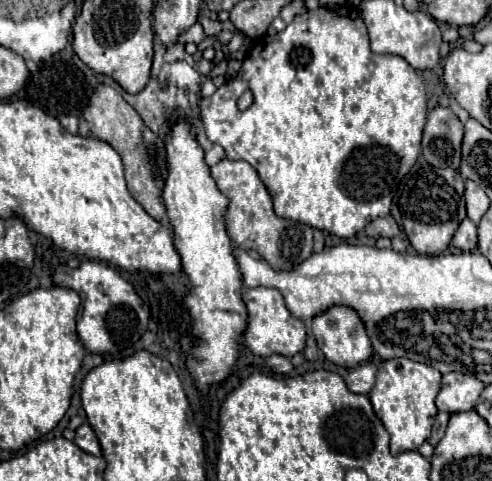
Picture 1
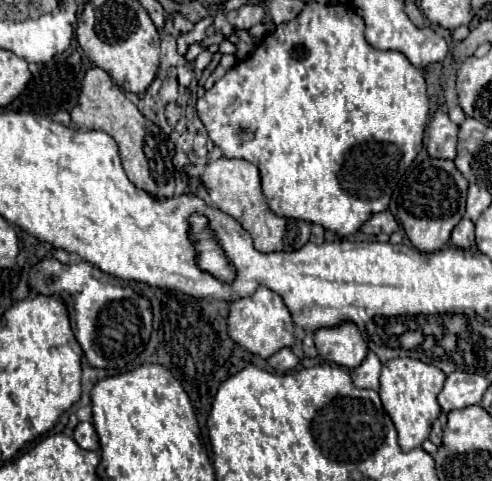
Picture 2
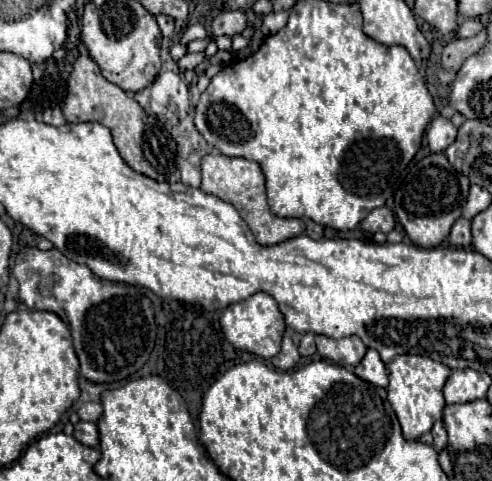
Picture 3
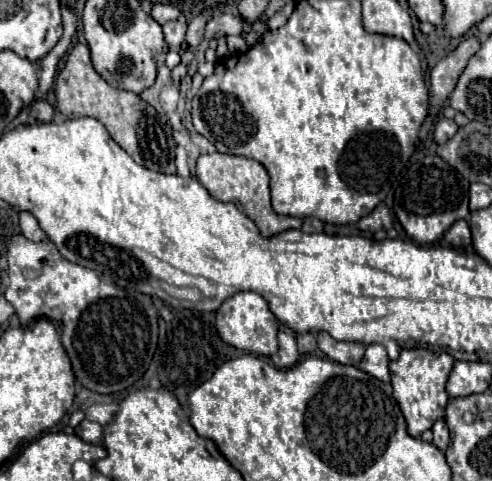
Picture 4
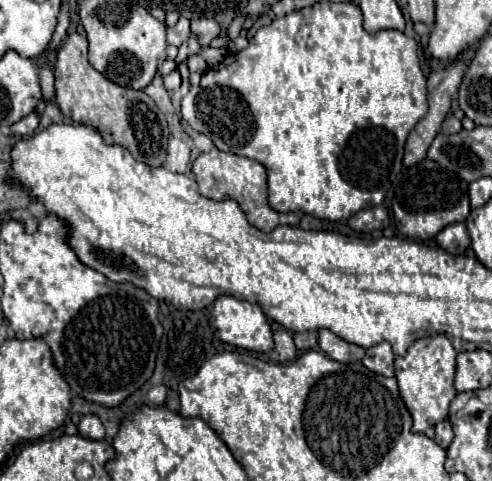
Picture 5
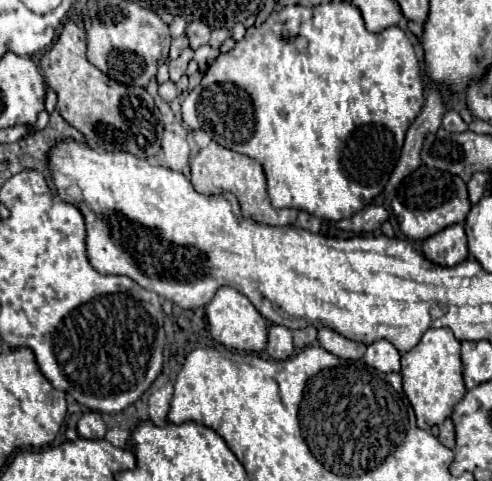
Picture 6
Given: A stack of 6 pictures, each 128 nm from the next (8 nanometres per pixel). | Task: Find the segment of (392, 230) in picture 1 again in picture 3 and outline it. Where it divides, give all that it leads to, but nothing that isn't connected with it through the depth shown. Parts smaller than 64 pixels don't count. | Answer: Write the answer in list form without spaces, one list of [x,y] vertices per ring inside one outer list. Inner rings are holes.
[[[386,206],[375,209],[366,216],[366,220],[360,224],[362,230],[374,234],[374,232],[382,231],[389,233],[395,228],[396,219],[393,212]]]

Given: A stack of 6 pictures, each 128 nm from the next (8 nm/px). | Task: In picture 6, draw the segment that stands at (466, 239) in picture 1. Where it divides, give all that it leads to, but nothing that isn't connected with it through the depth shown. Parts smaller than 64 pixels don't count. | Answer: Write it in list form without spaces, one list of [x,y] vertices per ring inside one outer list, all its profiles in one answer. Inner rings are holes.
[[[454,224],[444,228],[442,232],[426,238],[422,242],[420,252],[432,264],[438,266],[456,266],[468,258],[468,244],[462,224]]]

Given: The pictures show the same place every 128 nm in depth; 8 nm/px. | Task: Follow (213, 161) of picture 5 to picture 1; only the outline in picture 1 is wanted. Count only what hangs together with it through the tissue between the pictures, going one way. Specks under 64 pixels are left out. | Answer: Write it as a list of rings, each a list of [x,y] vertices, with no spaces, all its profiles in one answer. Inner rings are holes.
[[[220,160],[210,168],[212,178],[216,180],[220,192],[228,198],[228,206],[224,212],[224,224],[228,236],[240,248],[256,250],[264,260],[268,260],[274,268],[294,268],[300,260],[306,260],[312,254],[312,228],[302,222],[284,220],[274,214],[272,198],[258,178],[258,172],[244,160]]]

